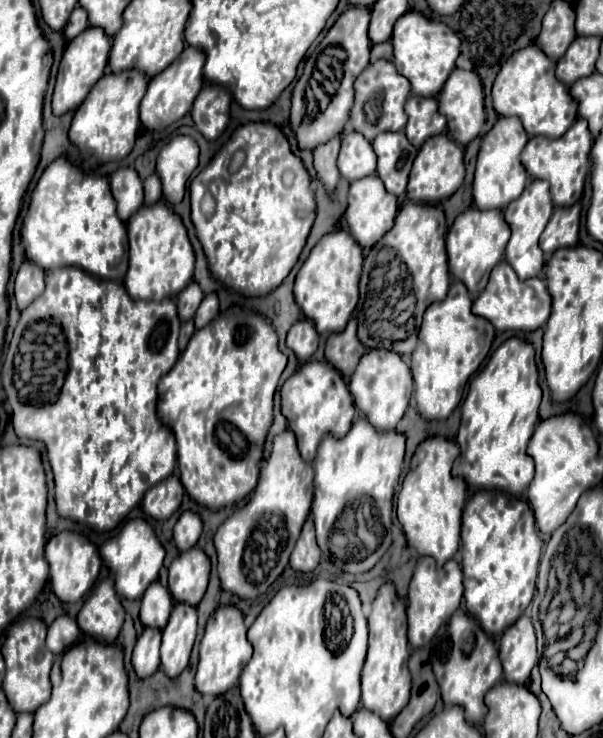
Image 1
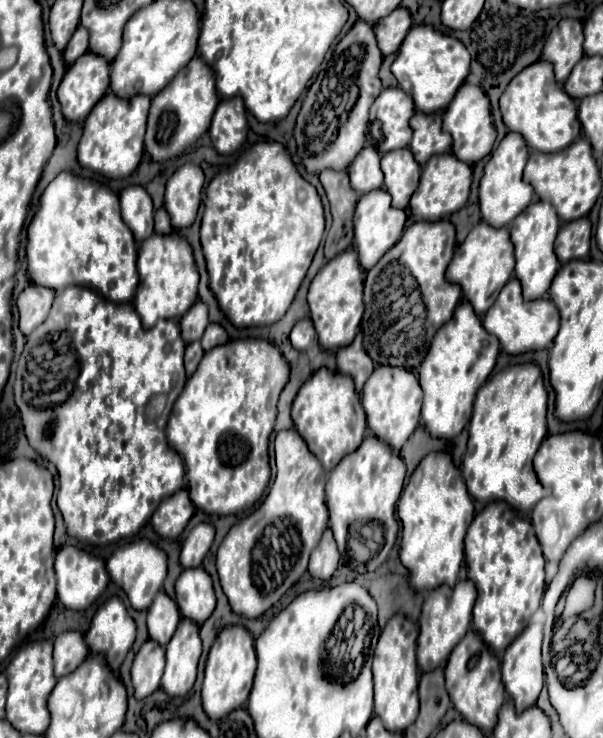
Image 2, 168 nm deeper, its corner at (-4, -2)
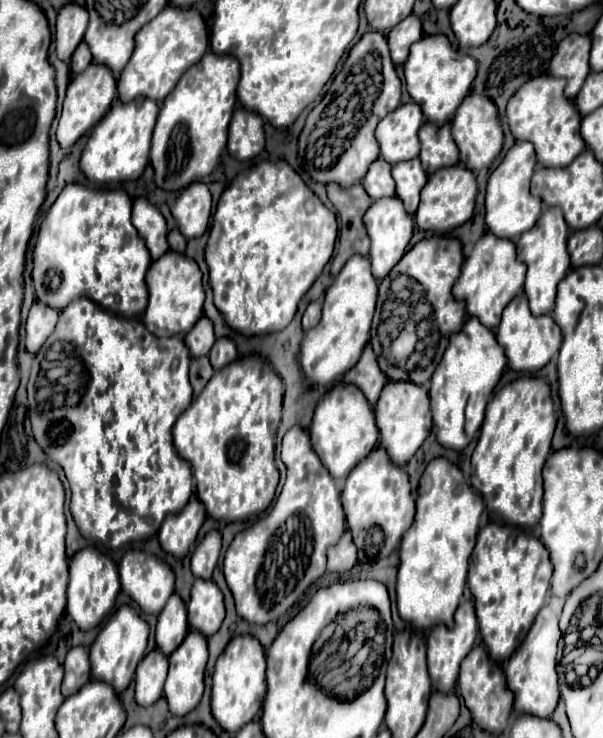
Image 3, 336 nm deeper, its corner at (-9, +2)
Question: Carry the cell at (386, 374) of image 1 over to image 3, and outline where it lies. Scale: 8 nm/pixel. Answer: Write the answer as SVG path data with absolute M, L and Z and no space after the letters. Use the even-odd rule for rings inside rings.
M389 380L375 404L375 422L381 434L379 442L381 446L385 446L391 462L397 466L405 466L431 430L431 410L429 410L427 388L417 386L411 380Z

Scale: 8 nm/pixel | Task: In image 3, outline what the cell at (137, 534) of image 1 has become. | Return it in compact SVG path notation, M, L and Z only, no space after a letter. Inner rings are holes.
M127 550L121 562L121 590L129 594L143 612L159 614L173 594L173 570L163 560L143 550Z

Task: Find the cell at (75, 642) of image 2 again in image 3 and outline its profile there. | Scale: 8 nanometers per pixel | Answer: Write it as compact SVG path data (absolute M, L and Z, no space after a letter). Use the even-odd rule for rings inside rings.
M73 646L73 648L69 648L63 668L65 668L65 678L63 678L61 692L63 692L63 696L71 696L85 682L91 680L91 668L89 668L89 652L87 652L87 648L85 646Z

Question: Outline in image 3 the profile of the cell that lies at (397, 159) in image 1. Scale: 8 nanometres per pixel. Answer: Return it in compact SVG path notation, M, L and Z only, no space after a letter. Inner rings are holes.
M419 158L405 160L401 164L395 164L391 168L393 180L395 180L395 194L401 198L405 210L409 214L415 214L419 206L419 192L427 182L427 172L421 166Z

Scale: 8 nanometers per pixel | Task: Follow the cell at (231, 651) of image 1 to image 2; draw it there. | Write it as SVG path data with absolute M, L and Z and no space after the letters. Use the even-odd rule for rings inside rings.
M242 626L224 628L210 648L206 670L204 670L202 702L210 720L218 722L226 718L232 710L242 708L248 702L252 682L254 682L254 672L256 672L256 652L254 652L252 634Z

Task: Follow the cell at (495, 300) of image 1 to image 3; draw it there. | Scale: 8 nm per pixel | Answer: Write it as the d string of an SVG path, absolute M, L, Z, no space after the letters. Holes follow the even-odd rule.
M523 294L515 296L505 306L503 318L497 326L497 342L505 348L505 354L509 358L509 366L513 370L517 370L517 372L535 372L535 370L543 368L549 362L549 358L559 352L561 340L563 340L563 332L555 324L553 316L549 316L549 314L541 314L541 316L531 314L529 308L527 308L527 298Z

